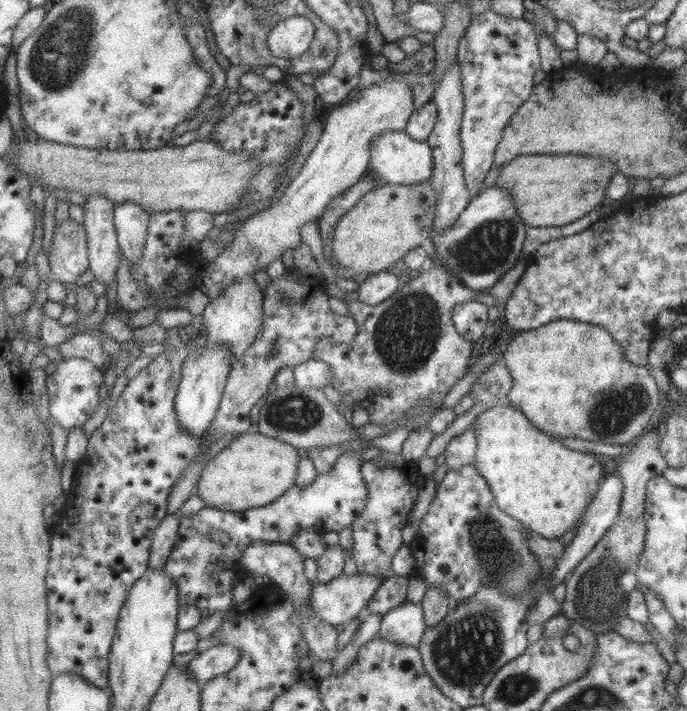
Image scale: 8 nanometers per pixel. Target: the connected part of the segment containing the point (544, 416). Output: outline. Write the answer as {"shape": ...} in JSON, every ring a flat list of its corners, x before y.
{"shape":[[559,319,537,329,519,331,506,346,501,360,512,384,506,397,507,405,521,411,533,426,549,436,627,447,655,421,661,404,657,386,649,372,644,366,630,364,609,332,595,324]]}

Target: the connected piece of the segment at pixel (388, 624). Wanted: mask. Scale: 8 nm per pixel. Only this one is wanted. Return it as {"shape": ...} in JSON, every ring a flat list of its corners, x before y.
{"shape":[[405,601,381,617,376,637,389,642,418,647,425,632,420,604]]}

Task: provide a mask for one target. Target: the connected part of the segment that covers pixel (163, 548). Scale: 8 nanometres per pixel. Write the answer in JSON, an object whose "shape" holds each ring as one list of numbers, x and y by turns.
{"shape":[[169,513,155,527,147,558,147,569,159,569,165,564,173,548,175,536,178,536,177,524,179,524,179,514]]}

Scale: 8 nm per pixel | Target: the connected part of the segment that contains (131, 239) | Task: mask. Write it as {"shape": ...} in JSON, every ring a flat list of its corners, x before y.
{"shape":[[117,203,113,207,113,230,117,246,129,266,141,255,147,232,149,212,135,203]]}

